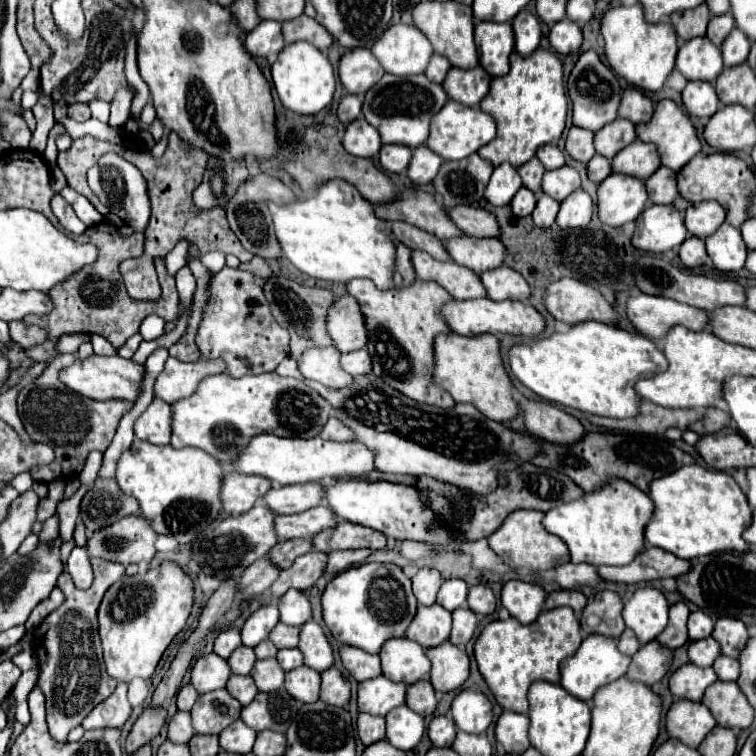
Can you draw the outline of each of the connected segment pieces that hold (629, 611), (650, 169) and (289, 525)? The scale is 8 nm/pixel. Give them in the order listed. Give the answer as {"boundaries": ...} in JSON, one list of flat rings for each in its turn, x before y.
{"boundaries":[[[637,588,623,606,623,620,625,626,635,632,639,642,651,642,667,626,669,604,657,588]],[[635,140,631,146,623,148,613,160,611,168,615,174,635,176,639,180,647,180,659,168,659,154,653,144]],[[315,506,299,514,289,514,289,516,277,516,275,518,275,530,281,540,289,538,313,538,315,534,335,528,337,520,335,514,329,506]]]}

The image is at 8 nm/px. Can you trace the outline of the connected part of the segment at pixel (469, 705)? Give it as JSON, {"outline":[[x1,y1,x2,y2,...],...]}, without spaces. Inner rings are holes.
{"outline":[[475,690,459,692,451,704,451,714,455,726,469,734,485,732,493,720,489,698,483,692]]}

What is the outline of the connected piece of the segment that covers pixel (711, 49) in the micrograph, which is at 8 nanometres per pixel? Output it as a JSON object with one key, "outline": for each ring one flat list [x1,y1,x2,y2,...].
{"outline":[[705,36,687,40,677,52,675,70,679,70,687,80,705,80,713,84,723,70,721,50]]}

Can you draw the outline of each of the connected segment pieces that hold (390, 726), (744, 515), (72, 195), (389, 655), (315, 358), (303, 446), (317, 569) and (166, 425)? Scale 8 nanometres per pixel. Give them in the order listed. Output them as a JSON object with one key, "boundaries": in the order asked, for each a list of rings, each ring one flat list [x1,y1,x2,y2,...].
{"boundaries":[[[403,704,391,710,391,714,387,714,385,720,387,720,387,742,391,742,395,748,411,750,419,744,425,730,423,716,415,714,411,708]],[[699,464,683,466,673,474,667,474,663,478,657,478,651,482,649,496,655,504,655,514,651,522,647,524,645,530,645,540,649,546,663,548,667,552,673,552,679,558,697,558,705,556,711,552,721,552,721,550,751,550,751,544,743,540,743,532,751,524,751,506,747,502,747,496,743,496,741,488,733,480,731,474,727,472,717,472]],[[65,186,61,190,61,196,73,206,73,210,77,212,77,216,87,224,87,226,95,226,103,220,103,216,93,208,91,202,87,202,87,198,83,198,83,194,71,190,71,186]],[[409,638,387,640,379,652,379,658,385,678,393,682,413,684,429,678,431,662,427,660,423,646]],[[335,346,309,348,299,362,299,370,307,380,315,380,331,390,351,386,353,376,341,368,339,358,341,352,335,350]],[[259,434,241,452,233,466,243,474,259,474,273,480,273,486,311,484,323,478,359,478,375,470,375,452,363,446,363,442,331,442,323,438,281,438,275,434]],[[313,550,309,554,303,554,295,560,295,564,287,570,283,570,279,574,279,578,273,582,271,592,273,598,283,596,289,588,295,590,309,590,311,586,315,586,315,582,319,580,319,576,323,574,323,570,327,568,327,554]],[[153,398,149,408,135,422,135,436,151,444,171,442,171,404]]]}

